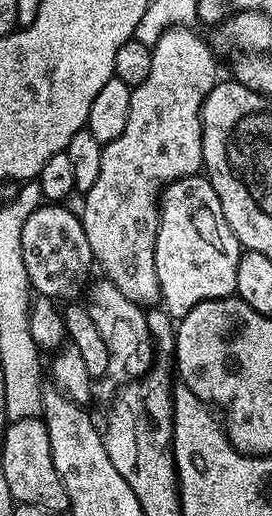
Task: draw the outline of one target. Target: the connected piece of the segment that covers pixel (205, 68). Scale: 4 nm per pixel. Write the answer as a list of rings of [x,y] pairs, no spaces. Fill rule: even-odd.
[[[174,26],[169,28],[157,40],[157,44],[151,47],[153,65],[149,67],[149,76],[140,86],[134,87],[129,100],[129,120],[125,120],[125,132],[117,136],[117,140],[106,143],[101,156],[101,172],[97,175],[97,181],[93,183],[93,188],[82,199],[83,212],[81,219],[85,230],[86,239],[89,240],[89,247],[92,248],[92,256],[105,277],[121,290],[122,295],[142,308],[151,308],[159,302],[159,281],[155,271],[155,241],[157,240],[157,228],[159,227],[159,200],[164,186],[171,182],[176,182],[178,178],[190,178],[198,175],[203,170],[203,102],[209,96],[211,89],[216,86],[217,79],[220,77],[219,70],[215,67],[216,51],[210,41],[199,34],[194,34],[191,26]]]

